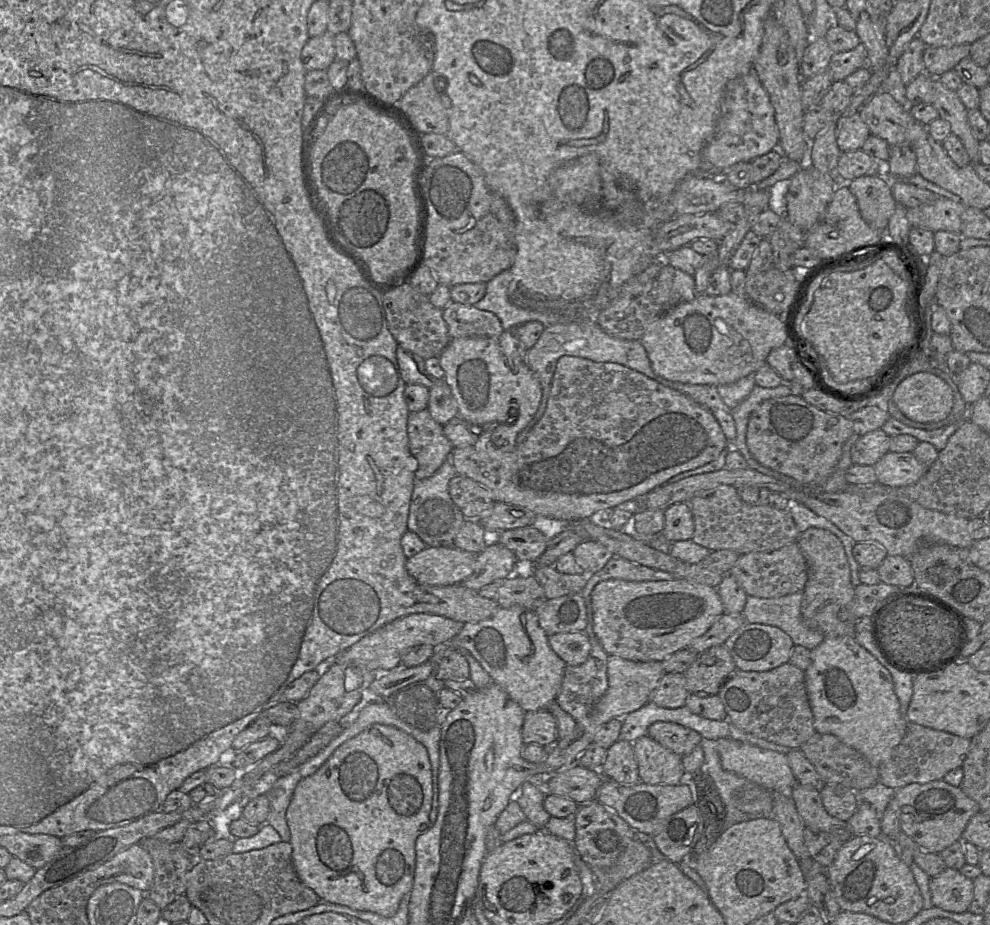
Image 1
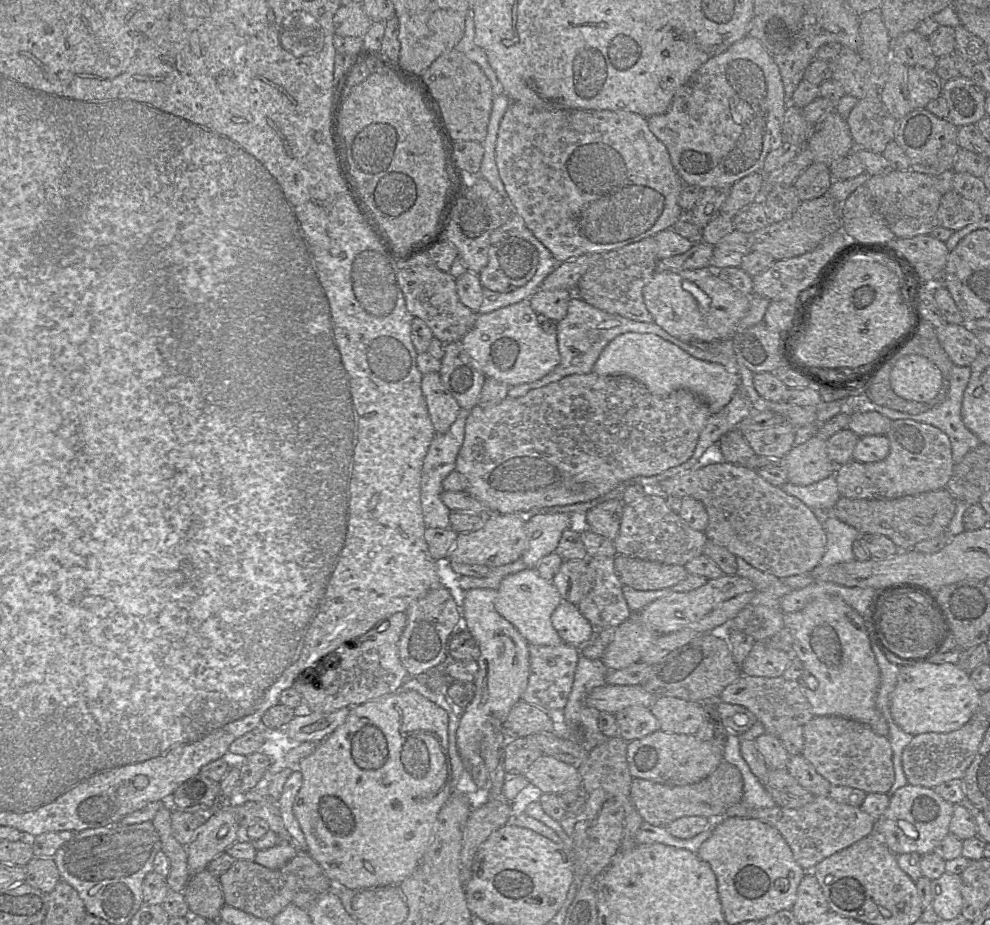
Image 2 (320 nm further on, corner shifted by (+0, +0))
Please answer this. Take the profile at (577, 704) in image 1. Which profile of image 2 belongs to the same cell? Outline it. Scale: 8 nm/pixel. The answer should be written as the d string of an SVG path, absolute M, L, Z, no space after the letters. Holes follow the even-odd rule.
M594 557L587 558L587 560L593 571L594 584L577 606L581 614L590 622L592 635L590 639L578 649L581 656L591 660L601 660L616 629L632 615L632 611L629 609L622 592L623 583L615 572L614 557Z

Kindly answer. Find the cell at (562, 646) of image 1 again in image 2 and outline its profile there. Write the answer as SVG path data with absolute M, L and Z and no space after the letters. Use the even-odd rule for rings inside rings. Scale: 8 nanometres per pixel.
M561 601L556 607L551 622L562 641L576 648L581 648L592 635L590 622L577 605L567 601Z

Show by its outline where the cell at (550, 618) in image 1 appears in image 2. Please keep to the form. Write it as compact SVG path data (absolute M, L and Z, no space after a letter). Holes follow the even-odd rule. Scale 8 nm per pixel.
M587 559L564 560L552 582L562 601L578 605L593 587L593 571Z

